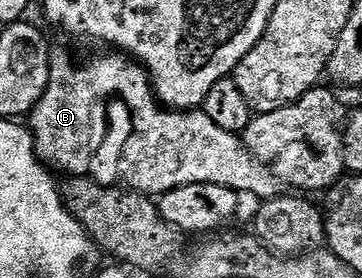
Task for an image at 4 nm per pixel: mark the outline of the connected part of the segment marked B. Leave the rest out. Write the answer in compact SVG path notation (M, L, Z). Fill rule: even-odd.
M50 50L49 53L49 80L47 89L43 97L33 106L33 110L27 116L27 126L33 133L33 149L37 152L38 159L42 164L50 165L54 163L57 167L65 167L65 175L69 177L88 177L106 185L120 185L135 191L143 191L150 197L160 197L168 193L171 189L179 189L183 185L195 185L196 183L210 183L211 185L223 185L227 189L240 193L242 196L254 195L257 201L274 199L282 194L283 184L279 177L267 165L263 165L253 156L243 142L240 134L219 129L211 117L205 115L204 110L194 109L192 111L174 111L162 105L157 96L153 94L153 84L149 81L149 73L137 62L136 59L124 53L105 53L98 59L93 59L90 63L85 63L82 67L77 67L77 63L65 51Z

